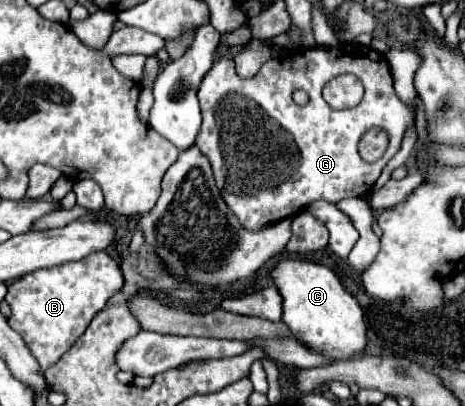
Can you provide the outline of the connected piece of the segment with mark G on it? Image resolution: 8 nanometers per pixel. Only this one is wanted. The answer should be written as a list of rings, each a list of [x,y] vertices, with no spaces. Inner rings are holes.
[[[338,44],[336,48],[328,50],[308,48],[296,50],[294,54],[274,56],[274,60],[266,62],[254,78],[246,80],[236,76],[234,60],[220,58],[218,64],[214,64],[214,68],[206,74],[206,80],[202,80],[198,100],[202,108],[202,128],[196,138],[196,144],[210,158],[216,186],[224,202],[228,204],[232,214],[240,220],[240,224],[252,232],[264,228],[266,224],[284,220],[290,214],[296,216],[298,212],[302,212],[302,208],[306,208],[314,200],[326,200],[336,204],[344,198],[368,196],[382,168],[400,150],[406,126],[414,122],[414,112],[394,94],[392,74],[386,58],[372,48],[368,52],[364,46],[356,44]],[[340,74],[354,74],[358,76],[358,80],[362,80],[364,86],[362,102],[348,110],[332,110],[322,98],[322,88]],[[296,88],[306,90],[308,94],[306,106],[298,106],[292,100],[292,92]],[[276,90],[286,90],[278,104]],[[368,128],[382,128],[390,136],[390,146],[378,162],[364,162],[358,154],[358,142]]]

